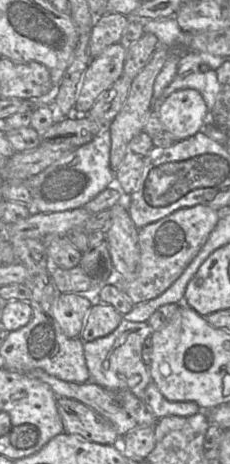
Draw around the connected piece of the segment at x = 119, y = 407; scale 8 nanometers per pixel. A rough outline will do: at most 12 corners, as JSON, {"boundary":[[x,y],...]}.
{"boundary":[[39,368],[25,374],[57,396],[110,420],[121,437],[159,420],[127,389],[68,382]]}

